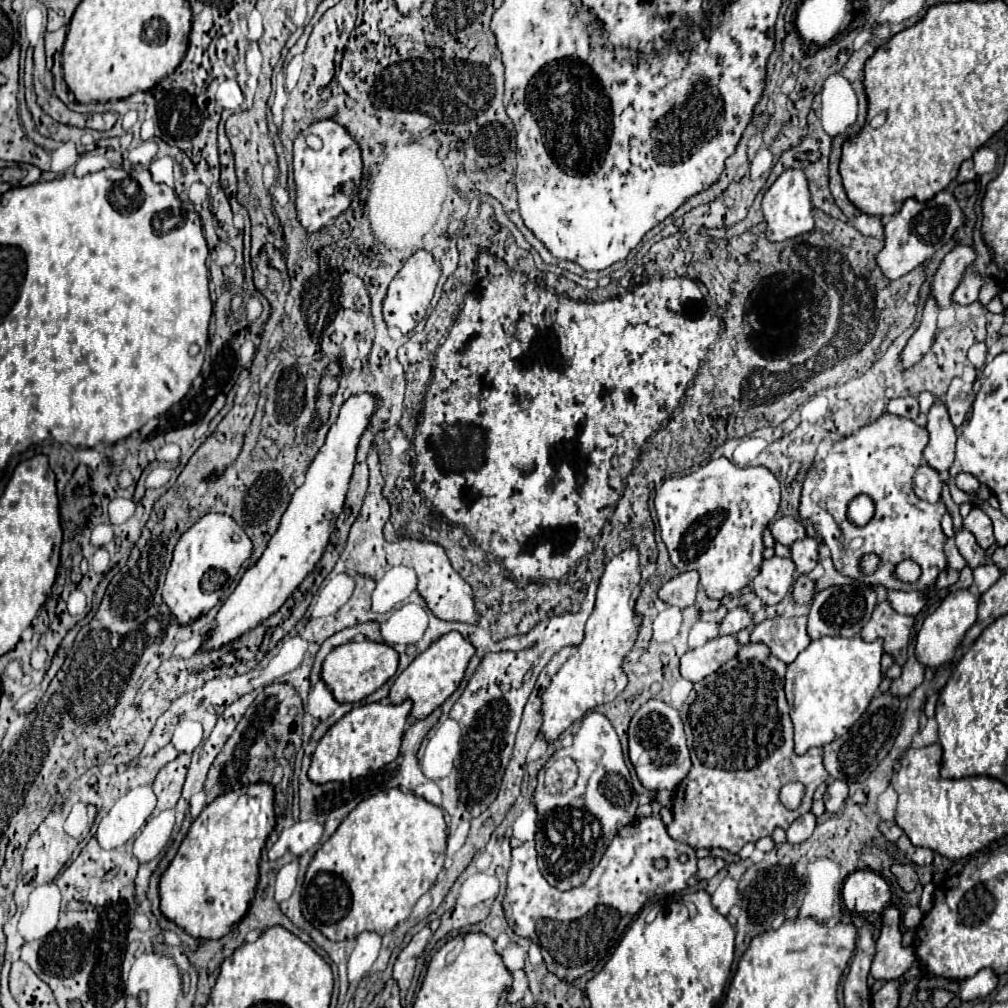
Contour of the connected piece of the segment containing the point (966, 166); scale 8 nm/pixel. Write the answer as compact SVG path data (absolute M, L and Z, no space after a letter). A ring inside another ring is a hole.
M966 159L962 163L962 167L960 167L960 173L958 173L956 181L958 183L966 183L966 181L972 181L974 177L976 177L976 173L974 173L974 167L972 167L972 159Z

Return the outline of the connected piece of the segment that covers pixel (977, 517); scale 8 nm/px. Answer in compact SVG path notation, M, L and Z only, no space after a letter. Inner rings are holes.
M972 509L970 515L964 519L964 527L970 529L982 549L988 549L994 545L994 533L992 533L992 521L982 509Z

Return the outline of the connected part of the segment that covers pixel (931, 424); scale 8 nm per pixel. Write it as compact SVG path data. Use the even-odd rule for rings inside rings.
M938 401L932 405L928 413L926 431L930 433L930 441L924 449L924 459L934 471L946 473L954 461L956 433L954 433L954 425L950 423L944 403Z

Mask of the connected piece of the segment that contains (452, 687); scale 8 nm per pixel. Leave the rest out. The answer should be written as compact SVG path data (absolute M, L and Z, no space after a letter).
M450 631L442 635L438 641L434 641L426 651L422 651L392 683L388 699L394 705L400 705L402 701L410 699L412 709L410 715L414 719L424 719L428 717L436 707L440 707L460 685L464 671L468 667L470 657L474 655L474 647L456 631Z

